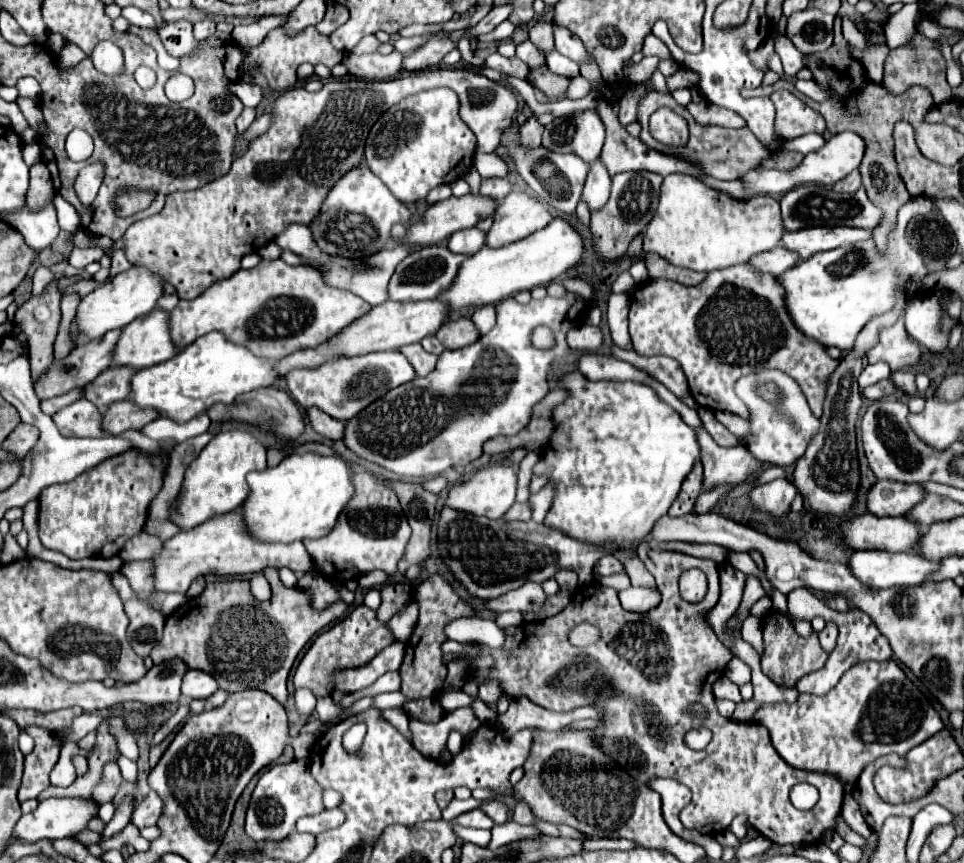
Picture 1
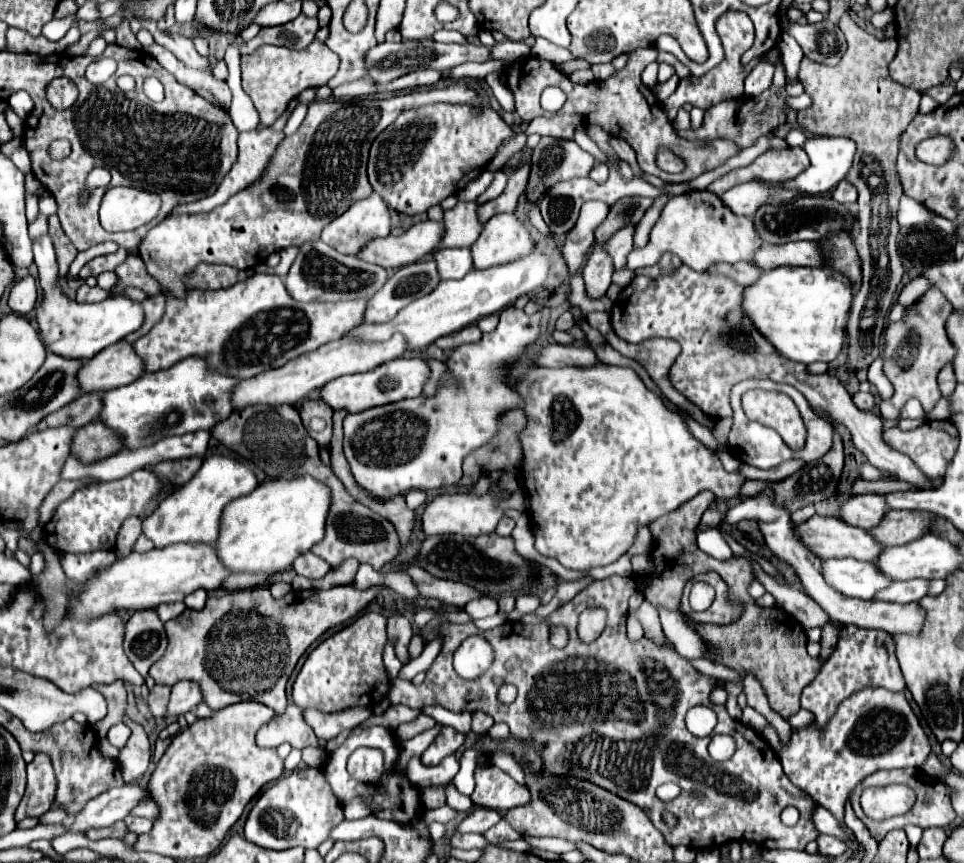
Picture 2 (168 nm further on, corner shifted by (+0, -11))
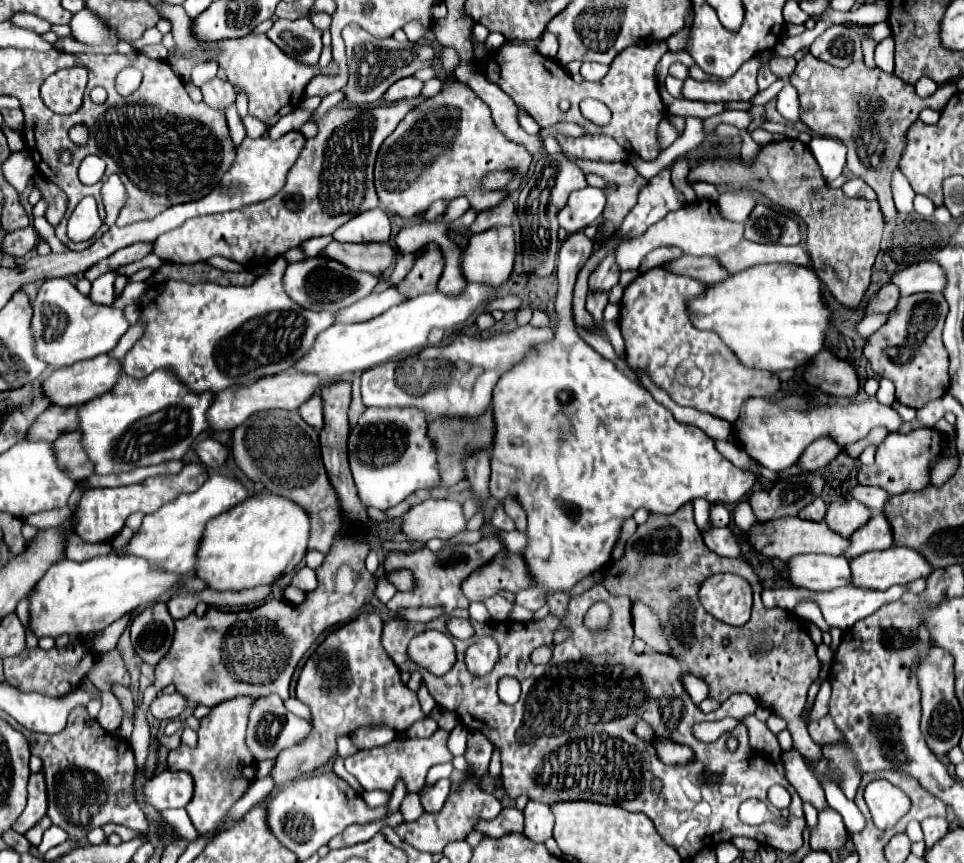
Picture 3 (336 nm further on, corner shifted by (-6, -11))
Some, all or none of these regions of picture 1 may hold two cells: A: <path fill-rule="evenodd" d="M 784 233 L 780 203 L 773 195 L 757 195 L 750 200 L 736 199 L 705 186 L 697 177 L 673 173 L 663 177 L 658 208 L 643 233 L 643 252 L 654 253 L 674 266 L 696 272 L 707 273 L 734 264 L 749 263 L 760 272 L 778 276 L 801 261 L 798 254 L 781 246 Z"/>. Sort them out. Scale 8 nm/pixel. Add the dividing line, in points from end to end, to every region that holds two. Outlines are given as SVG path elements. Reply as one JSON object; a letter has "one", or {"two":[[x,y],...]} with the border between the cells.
{"A":{"two":[[780,245],[778,244],[765,251],[760,251],[753,255],[748,260],[749,262]]}}

